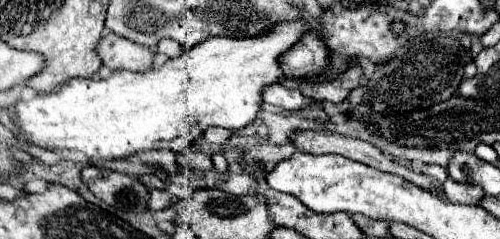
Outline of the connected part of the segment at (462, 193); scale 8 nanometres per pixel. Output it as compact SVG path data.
M450 178L442 184L444 194L452 204L464 204L464 206L480 206L484 200L482 188L468 186L468 184L456 184Z

